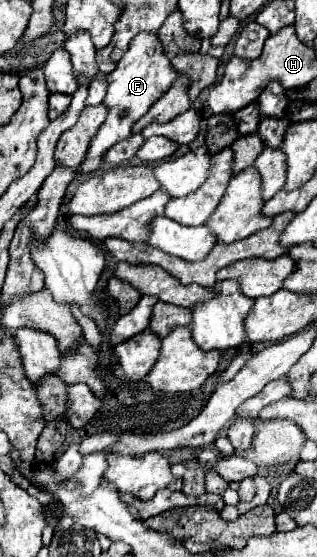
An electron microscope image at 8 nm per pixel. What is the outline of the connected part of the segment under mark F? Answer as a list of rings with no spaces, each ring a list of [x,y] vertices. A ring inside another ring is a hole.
[[[140,32],[134,36],[134,40],[130,42],[130,48],[126,50],[126,54],[120,58],[118,66],[114,72],[108,74],[108,92],[104,98],[104,104],[108,106],[108,118],[106,122],[100,126],[100,130],[96,132],[96,136],[90,142],[86,160],[82,162],[80,170],[82,172],[92,172],[96,168],[100,168],[102,164],[102,154],[114,146],[116,142],[128,138],[132,132],[132,124],[150,110],[150,106],[174,84],[174,80],[180,76],[180,72],[176,72],[176,68],[172,66],[170,58],[164,52],[164,46],[158,38],[158,34],[152,32]]]

